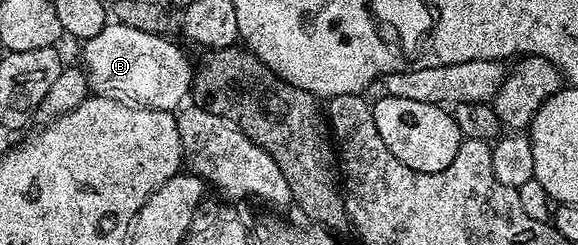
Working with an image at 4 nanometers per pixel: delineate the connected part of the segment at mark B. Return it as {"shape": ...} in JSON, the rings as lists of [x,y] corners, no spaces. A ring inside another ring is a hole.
{"shape":[[[115,21],[105,22],[103,29],[94,33],[94,37],[83,40],[82,43],[82,47],[84,47],[82,70],[88,79],[89,92],[119,103],[130,103],[134,107],[149,107],[152,111],[175,112],[189,98],[194,63],[184,56],[178,44],[171,43],[162,36],[163,34],[142,29],[130,29],[130,25],[122,25]]]}

